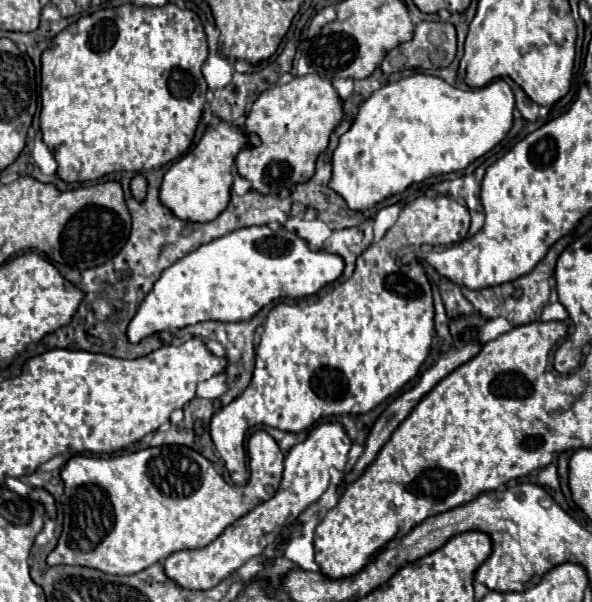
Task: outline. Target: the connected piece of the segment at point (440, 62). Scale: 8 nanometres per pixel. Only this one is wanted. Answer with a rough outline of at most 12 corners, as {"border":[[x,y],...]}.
{"border":[[422,21],[380,69],[442,69],[456,55],[452,23]]}

